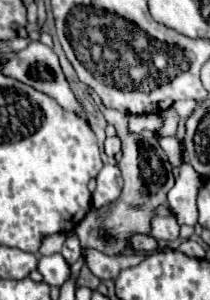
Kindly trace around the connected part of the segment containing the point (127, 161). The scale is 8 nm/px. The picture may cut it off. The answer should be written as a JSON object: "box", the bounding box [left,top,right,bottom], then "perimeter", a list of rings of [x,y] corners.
{"box":[76,93,174,255],"perimeter":[[[92,93],[92,97],[98,103],[98,107],[102,109],[106,121],[116,127],[118,137],[122,141],[124,155],[122,155],[118,167],[122,171],[124,191],[122,191],[120,199],[104,205],[102,209],[92,209],[78,223],[76,235],[80,239],[82,249],[96,249],[96,251],[102,251],[106,255],[118,255],[118,253],[126,251],[126,239],[132,233],[150,233],[150,219],[154,215],[154,207],[166,203],[166,193],[174,185],[174,177],[172,177],[172,165],[170,165],[166,153],[162,151],[162,147],[158,145],[158,141],[146,139],[144,135],[130,135],[126,131],[128,115],[120,113],[120,111],[104,109],[94,93]]]}

